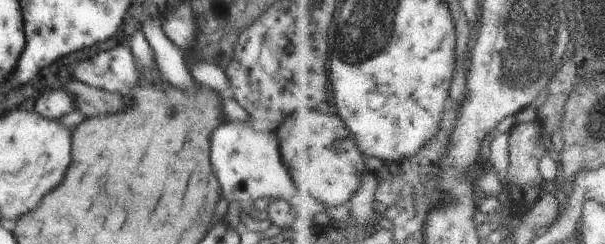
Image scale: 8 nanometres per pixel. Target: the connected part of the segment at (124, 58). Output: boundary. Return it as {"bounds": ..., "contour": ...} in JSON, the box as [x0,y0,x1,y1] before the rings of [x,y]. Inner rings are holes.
{"bounds":[69,44,137,94],"contour":[[[119,44],[110,50],[99,51],[94,56],[81,59],[69,68],[73,79],[109,90],[127,94],[137,82],[137,66],[127,48]]]}

